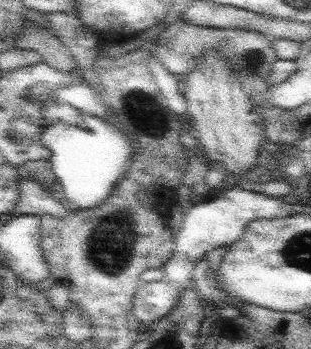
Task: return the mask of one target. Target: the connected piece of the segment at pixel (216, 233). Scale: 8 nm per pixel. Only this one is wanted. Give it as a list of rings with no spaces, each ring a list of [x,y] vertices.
[[[232,186],[227,189],[218,190],[217,194],[212,198],[201,198],[195,202],[191,208],[183,213],[184,220],[182,227],[176,231],[176,246],[173,250],[173,255],[162,265],[165,271],[165,278],[171,283],[177,283],[180,288],[191,287],[193,284],[192,274],[195,270],[195,265],[209,253],[212,249],[221,247],[222,245],[231,245],[235,241],[239,241],[247,227],[253,221],[259,219],[281,219],[291,215],[291,205],[285,201],[285,198],[267,197],[265,193],[257,193],[255,191],[248,191],[239,186]]]

